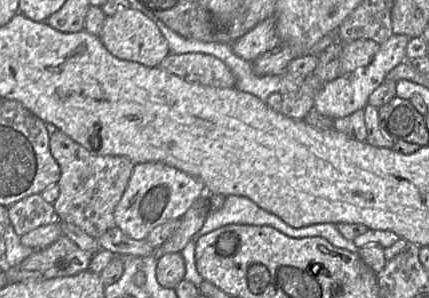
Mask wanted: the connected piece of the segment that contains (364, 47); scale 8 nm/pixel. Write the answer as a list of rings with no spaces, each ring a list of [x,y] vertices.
[[[360,39],[343,43],[340,56],[340,76],[368,66],[379,52],[380,45],[373,40]]]

